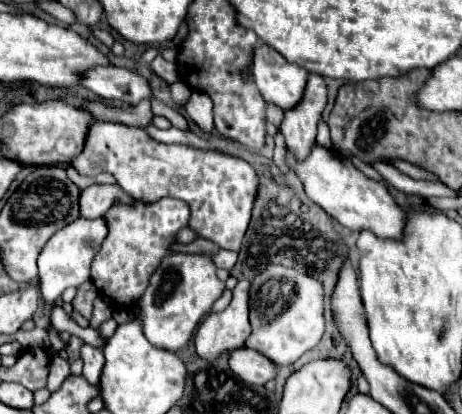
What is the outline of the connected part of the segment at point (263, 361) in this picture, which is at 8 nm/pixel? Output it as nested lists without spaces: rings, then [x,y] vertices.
[[[250,348],[234,350],[234,354],[230,354],[230,368],[244,382],[258,384],[258,386],[264,386],[268,380],[274,380],[278,372],[278,366],[272,360],[268,360],[264,354]]]

